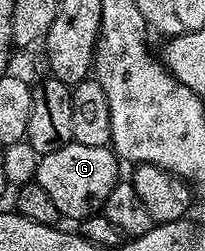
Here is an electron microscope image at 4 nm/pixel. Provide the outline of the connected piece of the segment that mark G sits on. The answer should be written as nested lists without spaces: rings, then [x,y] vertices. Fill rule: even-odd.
[[[76,143],[65,144],[60,150],[45,153],[38,162],[36,183],[44,186],[48,198],[52,198],[59,217],[66,216],[77,222],[85,216],[95,215],[120,182],[118,176],[120,161],[107,146],[80,146]]]

